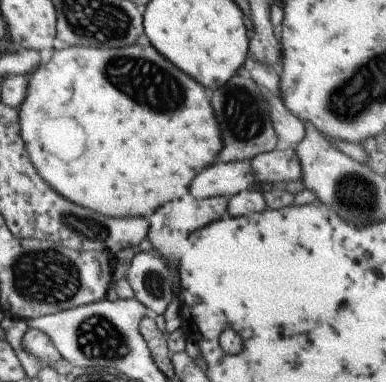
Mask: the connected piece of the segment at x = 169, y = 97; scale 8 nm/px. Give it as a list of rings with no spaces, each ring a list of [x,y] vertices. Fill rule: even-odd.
[[[134,43],[127,47],[67,47],[55,51],[52,57],[36,67],[27,81],[27,87],[19,112],[19,135],[23,140],[25,151],[28,153],[30,162],[34,165],[36,172],[41,176],[49,187],[52,187],[61,197],[80,204],[88,210],[100,213],[107,217],[124,218],[142,217],[148,218],[154,210],[164,207],[164,204],[174,202],[176,198],[184,196],[190,184],[190,178],[206,168],[210,162],[214,162],[222,148],[222,138],[216,120],[212,118],[210,100],[206,98],[206,92],[200,84],[196,84],[191,76],[185,75],[179,68],[168,62],[154,47],[148,44]]]

